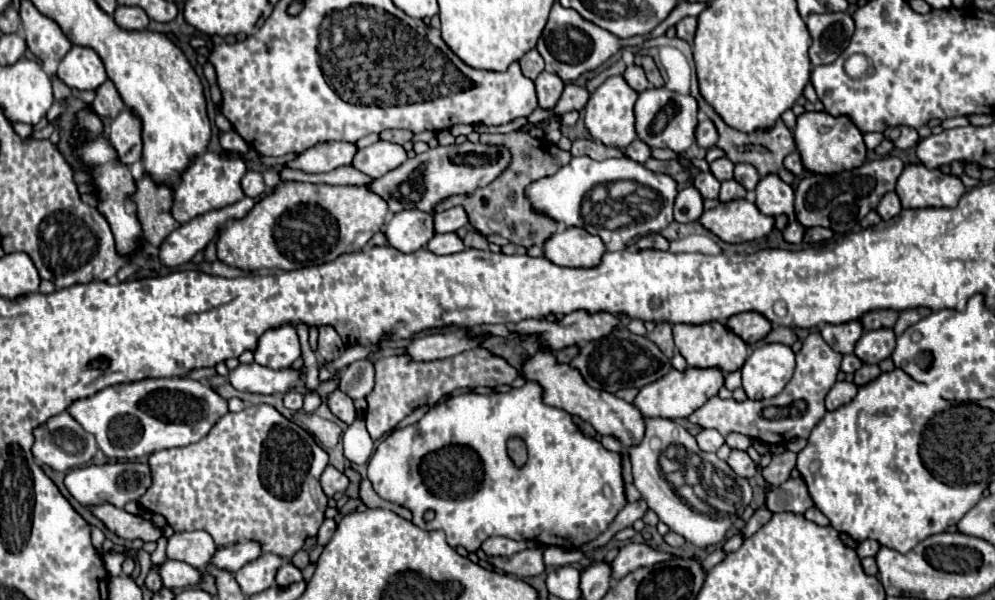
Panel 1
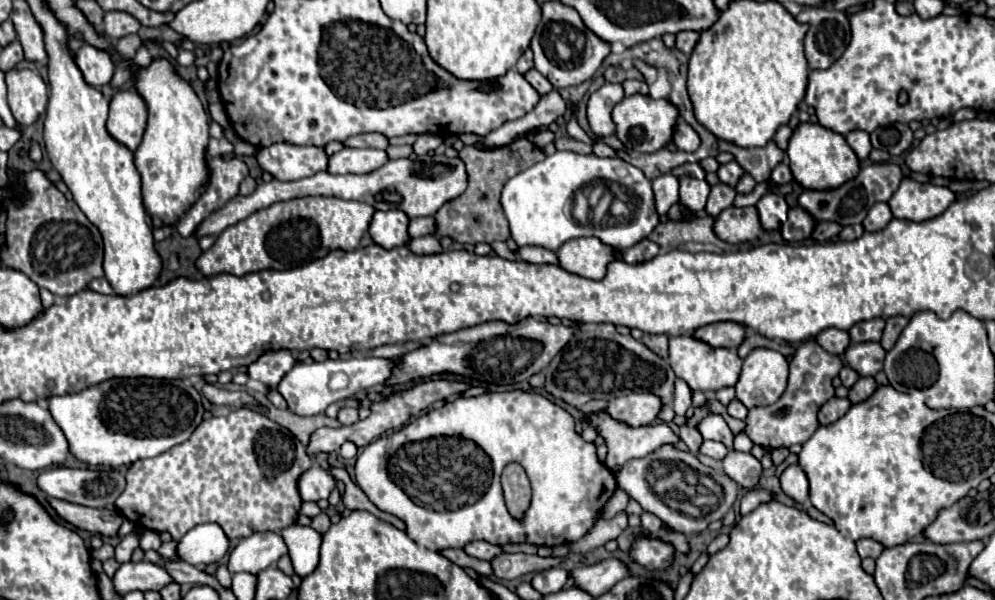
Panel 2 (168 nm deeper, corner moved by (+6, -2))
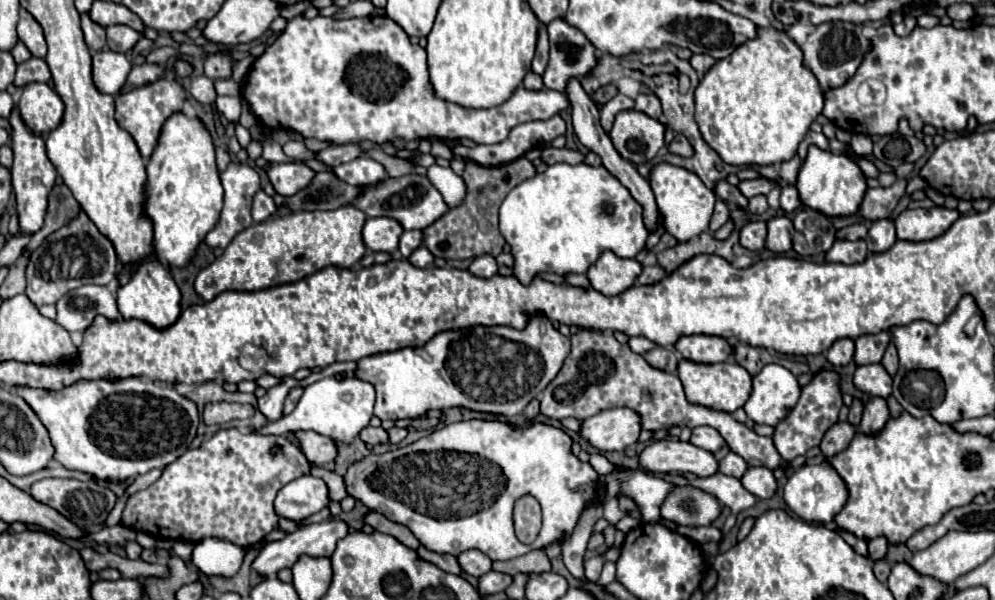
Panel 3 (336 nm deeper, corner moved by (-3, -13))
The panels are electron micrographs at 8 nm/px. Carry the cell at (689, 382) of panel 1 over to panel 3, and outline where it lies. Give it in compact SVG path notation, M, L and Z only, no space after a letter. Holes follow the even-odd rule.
M613 408L591 416L581 426L581 436L599 450L623 450L639 440L641 416L631 408Z

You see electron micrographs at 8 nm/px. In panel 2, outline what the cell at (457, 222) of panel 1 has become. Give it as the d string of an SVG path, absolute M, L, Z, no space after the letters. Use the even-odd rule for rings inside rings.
M414 217L414 219L410 219L408 235L410 237L422 237L422 235L430 235L432 229L436 229L432 217Z

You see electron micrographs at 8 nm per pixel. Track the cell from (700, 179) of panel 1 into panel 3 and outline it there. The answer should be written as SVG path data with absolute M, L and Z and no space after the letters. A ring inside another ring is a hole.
M657 164L649 174L649 184L655 192L657 208L663 214L663 222L669 234L673 234L677 240L689 240L709 230L713 204L717 198L713 190L709 190L693 172L671 164Z

